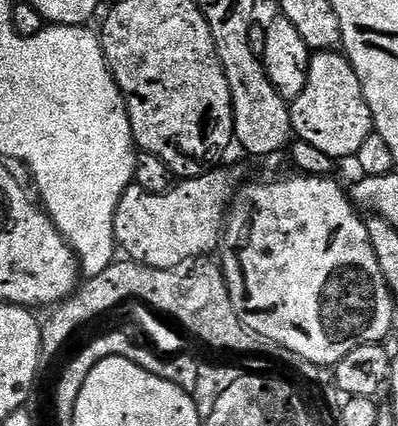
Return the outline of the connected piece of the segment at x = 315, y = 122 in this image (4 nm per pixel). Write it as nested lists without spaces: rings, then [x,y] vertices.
[[[336,50],[313,55],[308,63],[306,86],[302,86],[302,94],[291,101],[290,111],[293,133],[337,162],[343,161],[343,156],[355,157],[358,146],[362,146],[374,130],[358,74],[348,57]]]

